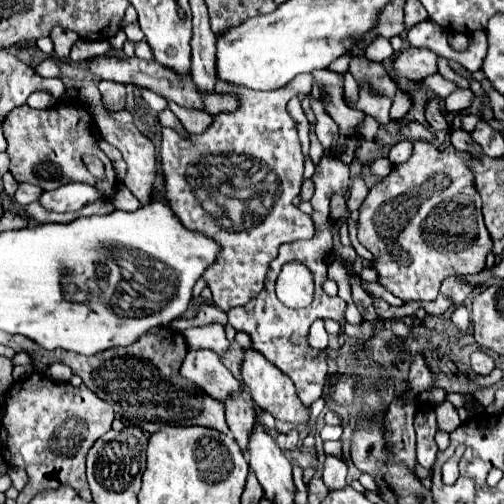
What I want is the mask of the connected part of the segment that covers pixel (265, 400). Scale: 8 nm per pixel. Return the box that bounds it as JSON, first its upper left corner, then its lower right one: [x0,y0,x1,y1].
[241,348,309,424]

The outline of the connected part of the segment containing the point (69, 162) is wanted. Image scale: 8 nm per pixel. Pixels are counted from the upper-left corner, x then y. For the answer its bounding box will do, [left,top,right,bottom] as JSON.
[3,100,117,200]

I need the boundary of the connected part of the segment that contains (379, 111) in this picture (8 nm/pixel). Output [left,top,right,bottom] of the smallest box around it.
[355,88,391,124]

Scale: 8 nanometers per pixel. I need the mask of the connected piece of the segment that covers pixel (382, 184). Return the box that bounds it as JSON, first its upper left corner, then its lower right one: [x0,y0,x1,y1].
[359,140,493,300]

